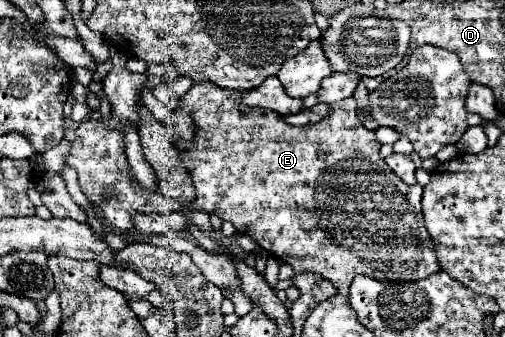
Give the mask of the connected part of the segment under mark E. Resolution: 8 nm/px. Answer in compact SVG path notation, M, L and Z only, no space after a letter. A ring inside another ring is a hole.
M203 82L203 84L193 84L193 88L181 96L181 104L179 108L171 114L175 120L173 132L177 136L175 142L175 150L179 154L181 164L187 168L189 176L193 178L193 186L197 190L195 200L190 203L190 210L201 210L207 214L217 214L223 220L229 220L239 234L247 234L251 236L263 250L271 252L277 260L287 262L293 266L295 272L315 272L321 274L323 278L331 280L333 286L339 288L349 288L351 280L357 274L365 274L377 280L391 280L391 282L399 282L399 280L423 280L435 272L439 272L439 264L433 252L433 240L423 224L423 214L421 214L421 192L423 188L419 184L415 186L407 186L403 184L403 180L399 180L391 168L385 164L385 160L379 156L379 148L381 144L375 140L375 134L371 130L367 130L359 116L357 116L357 104L353 100L353 96L349 96L347 100L341 100L339 104L331 104L331 112L329 118L321 120L319 124L311 124L311 126L291 126L285 122L283 116L265 110L265 108L249 108L241 102L241 98L247 92L231 92L227 88L219 88L217 84L211 82Z

